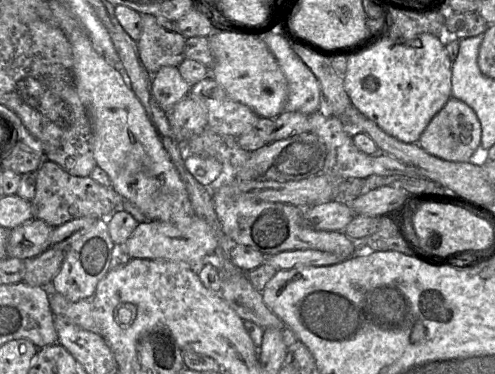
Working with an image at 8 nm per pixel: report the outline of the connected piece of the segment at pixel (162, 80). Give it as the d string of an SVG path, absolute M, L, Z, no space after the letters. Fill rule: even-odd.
M175 66L161 67L151 76L153 97L165 112L169 112L175 104L189 95L190 86Z

